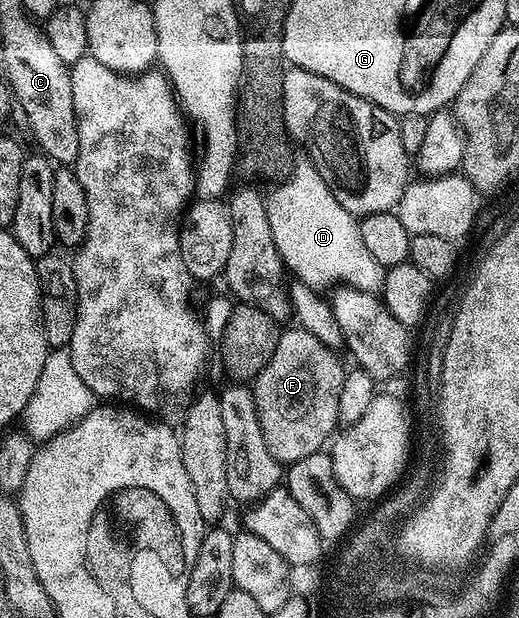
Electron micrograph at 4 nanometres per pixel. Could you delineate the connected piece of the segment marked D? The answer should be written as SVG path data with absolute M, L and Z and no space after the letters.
M311 160L297 161L292 169L292 175L283 182L273 185L272 191L267 191L264 207L266 208L266 220L270 220L270 232L274 236L274 244L280 253L280 259L289 271L296 273L295 277L307 286L321 288L331 282L344 282L345 287L353 286L362 292L376 294L384 289L384 276L386 268L370 256L366 243L362 241L362 232L357 215L346 212L342 204L330 192L326 180L318 172L318 168Z

